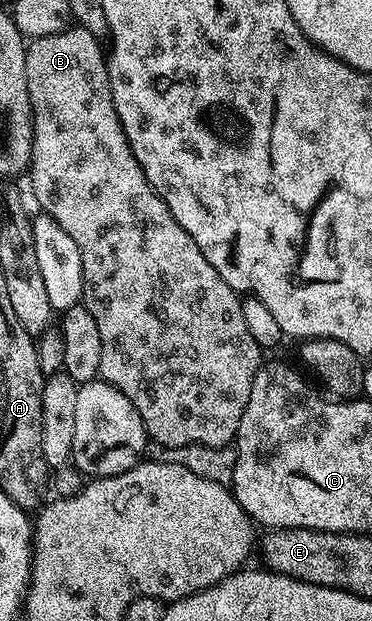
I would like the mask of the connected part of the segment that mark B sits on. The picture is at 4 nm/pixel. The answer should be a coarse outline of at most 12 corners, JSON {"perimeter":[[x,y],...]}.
{"perimeter":[[101,40],[27,44],[32,195],[99,378],[227,447],[262,348],[146,181]]}

